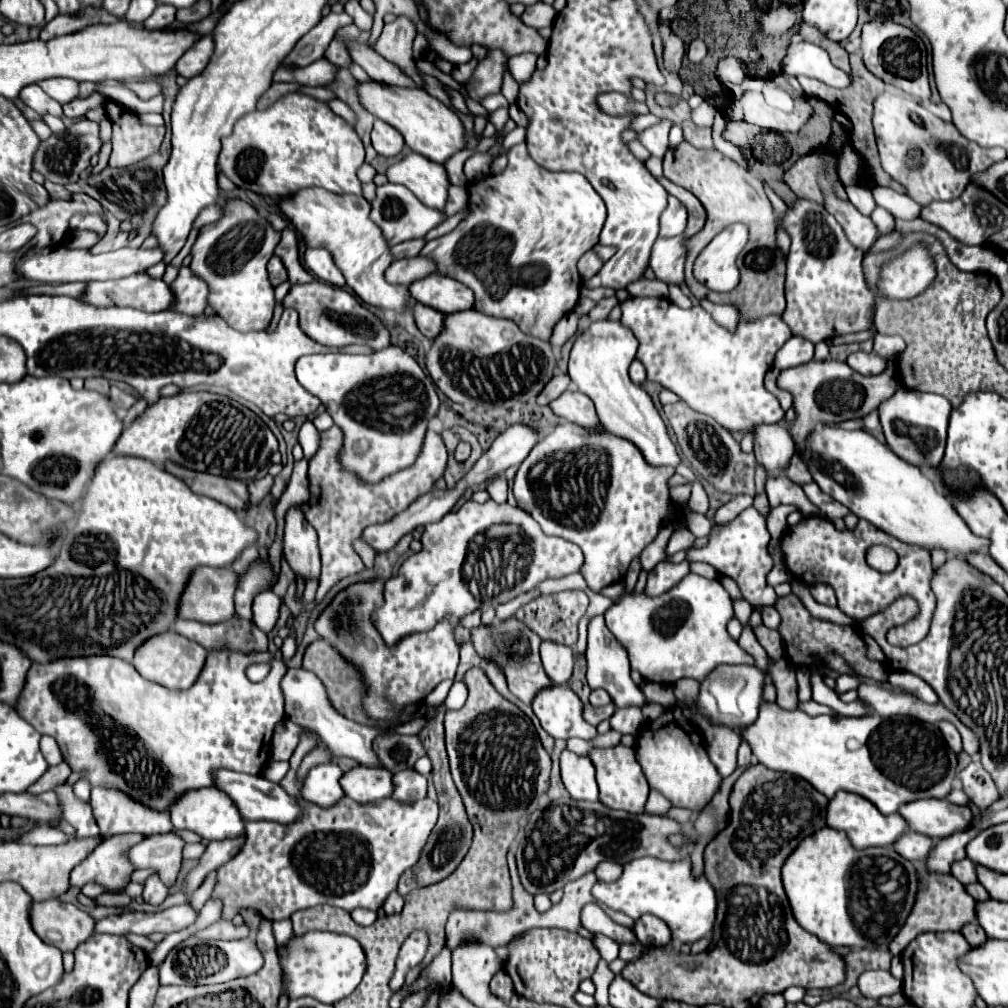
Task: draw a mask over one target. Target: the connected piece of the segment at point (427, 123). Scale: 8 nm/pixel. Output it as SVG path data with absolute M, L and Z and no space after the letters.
M360 83L358 87L362 105L378 119L386 121L394 129L398 129L406 141L406 145L434 163L446 163L452 155L466 147L466 131L464 123L456 115L454 109L446 107L438 99L430 97L424 89L400 89L380 83Z

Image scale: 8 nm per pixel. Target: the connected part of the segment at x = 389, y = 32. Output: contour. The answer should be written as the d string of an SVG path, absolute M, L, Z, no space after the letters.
M398 15L396 21L384 25L384 31L378 37L374 49L388 61L396 63L422 87L422 79L418 77L418 71L414 67L414 57L412 57L414 35L416 35L416 23L404 15Z

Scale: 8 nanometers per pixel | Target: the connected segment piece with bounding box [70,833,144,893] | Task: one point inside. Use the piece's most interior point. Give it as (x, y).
(106, 865)

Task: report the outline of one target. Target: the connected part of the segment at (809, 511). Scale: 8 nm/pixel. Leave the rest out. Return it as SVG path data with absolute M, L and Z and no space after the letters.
M788 477L768 479L768 483L766 483L766 495L768 495L770 507L794 503L794 505L798 505L798 509L804 515L818 515L818 509L808 501L808 497L804 495L802 487L794 485Z

